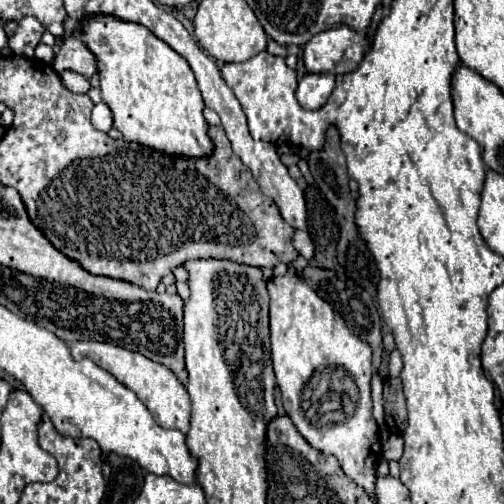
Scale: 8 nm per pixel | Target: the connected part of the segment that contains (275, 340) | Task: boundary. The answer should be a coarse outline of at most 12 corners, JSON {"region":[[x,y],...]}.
{"region":[[296,272],[268,282],[282,404],[376,502],[372,348]]}

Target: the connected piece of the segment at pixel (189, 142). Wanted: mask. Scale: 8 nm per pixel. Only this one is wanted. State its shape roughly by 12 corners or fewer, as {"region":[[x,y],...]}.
{"region":[[96,14],[114,128],[170,156],[214,148],[190,64],[146,26]]}

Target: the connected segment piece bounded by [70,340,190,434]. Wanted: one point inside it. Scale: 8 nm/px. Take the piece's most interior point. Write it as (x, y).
(164, 395)

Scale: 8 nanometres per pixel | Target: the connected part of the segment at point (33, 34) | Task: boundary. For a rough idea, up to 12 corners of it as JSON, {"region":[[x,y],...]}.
{"region":[[34,16],[18,22],[12,52],[32,58],[44,26]]}

